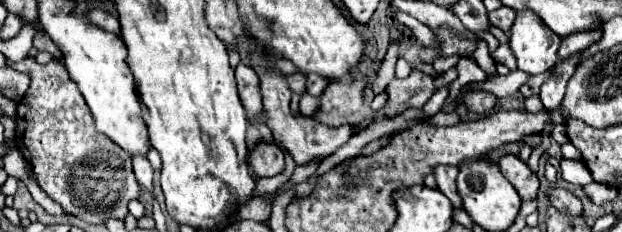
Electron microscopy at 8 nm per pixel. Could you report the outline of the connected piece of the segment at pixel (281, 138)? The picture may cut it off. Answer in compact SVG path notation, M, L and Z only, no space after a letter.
M250 41L250 47L252 47L250 67L260 77L260 87L262 87L262 97L264 97L264 111L268 115L268 127L274 133L274 143L288 149L292 153L296 165L308 163L312 157L328 157L328 155L332 155L340 145L344 145L348 139L352 139L358 133L352 125L342 125L338 129L332 129L332 127L320 125L320 123L316 123L316 121L312 121L312 119L304 117L304 115L292 117L290 107L288 107L290 105L290 91L288 91L284 75L280 75L278 71L268 69L266 61L262 59L262 53L256 51L256 43Z

